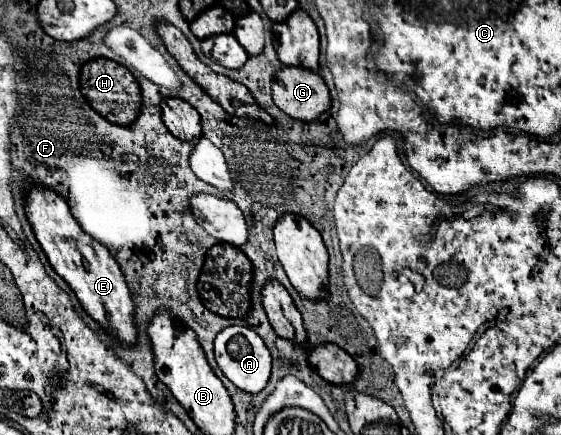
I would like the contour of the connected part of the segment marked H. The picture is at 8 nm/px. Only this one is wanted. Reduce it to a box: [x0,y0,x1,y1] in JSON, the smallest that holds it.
[79,58,143,126]

